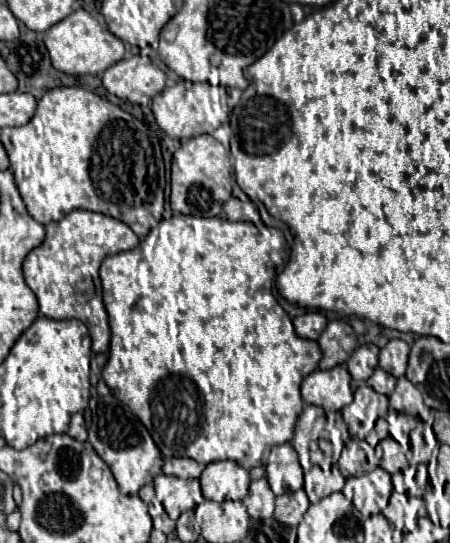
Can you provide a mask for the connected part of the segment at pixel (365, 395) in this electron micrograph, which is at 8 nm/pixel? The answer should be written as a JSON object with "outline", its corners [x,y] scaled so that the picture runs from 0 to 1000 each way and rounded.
{"outline":[[[800,709],[787,724],[787,738],[760,753],[764,775],[782,805],[813,808],[831,790],[836,772],[858,768],[862,761],[862,731],[836,724],[818,709]]]}

